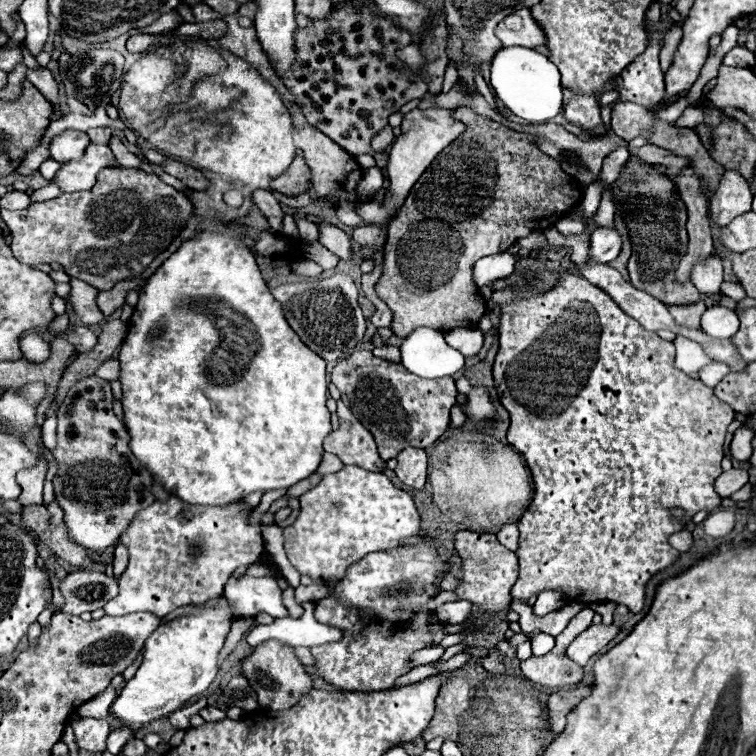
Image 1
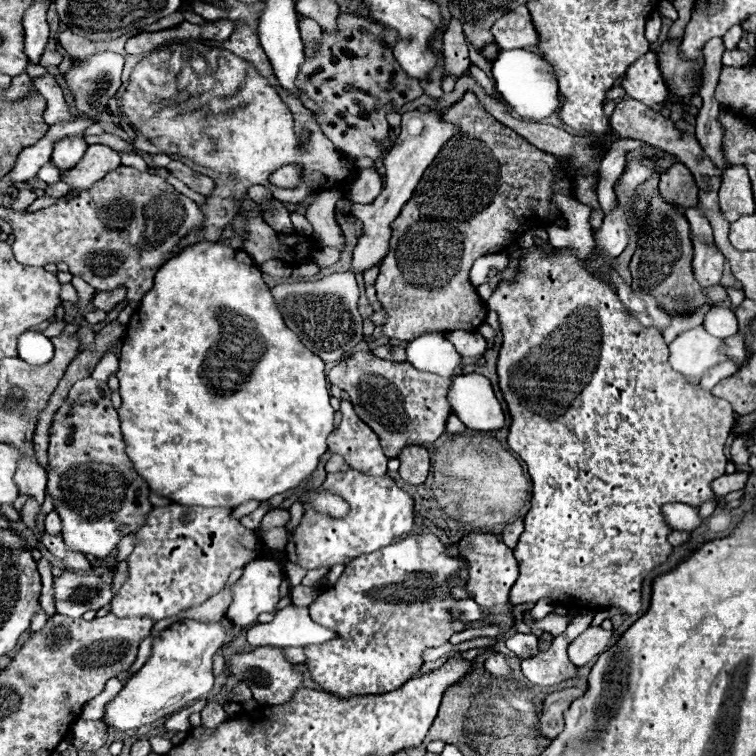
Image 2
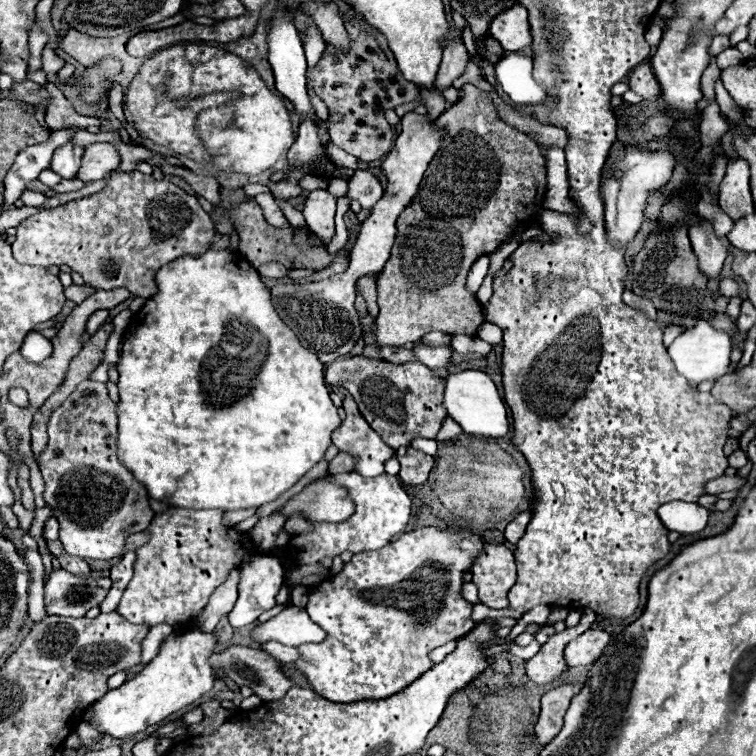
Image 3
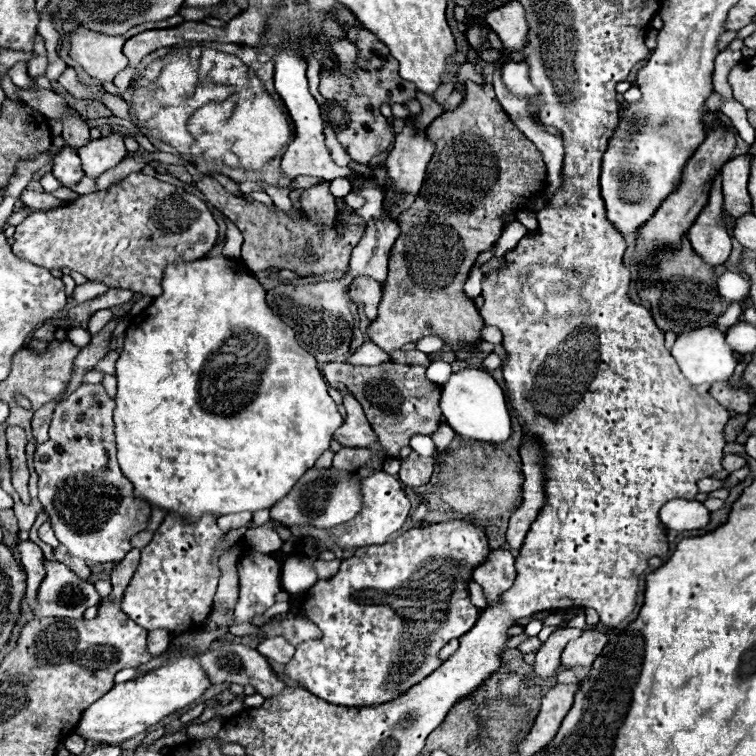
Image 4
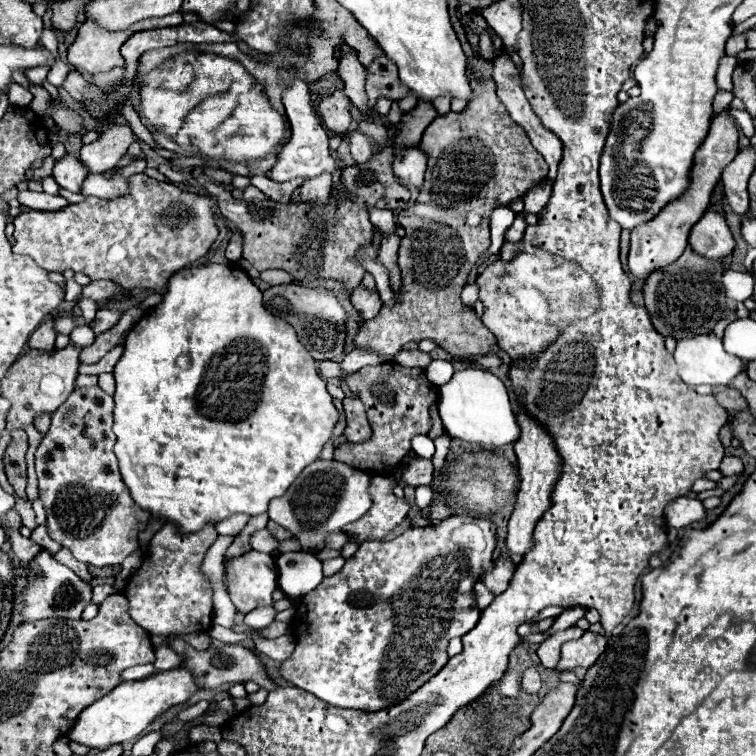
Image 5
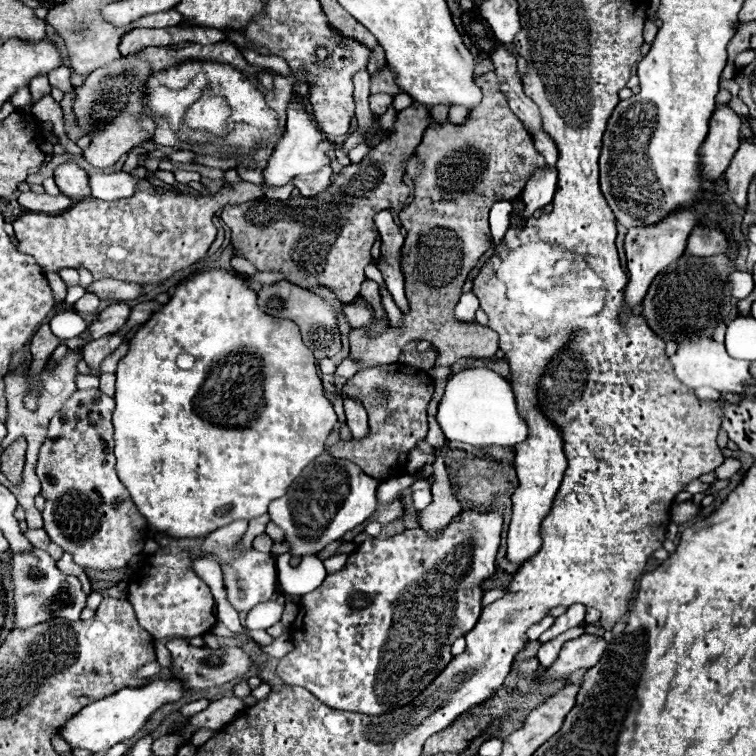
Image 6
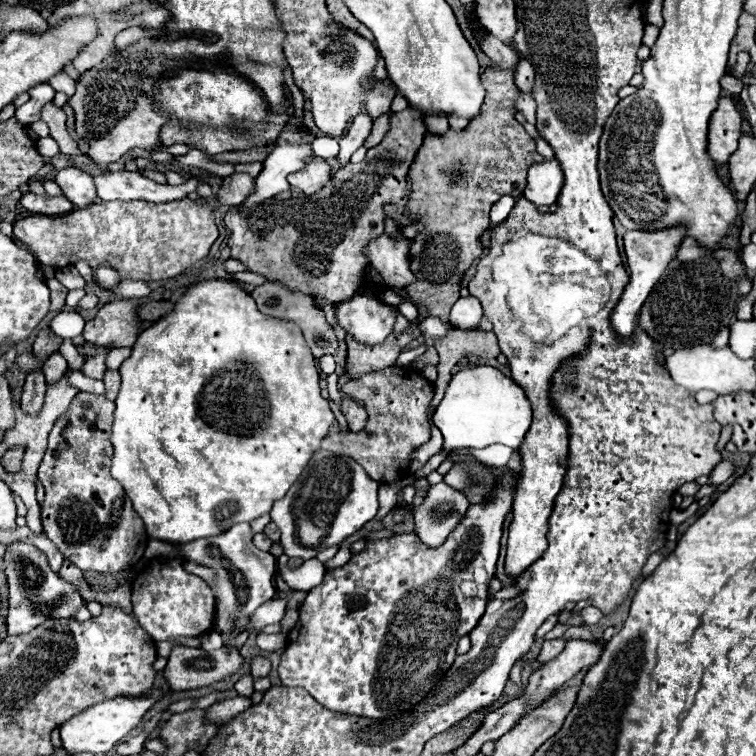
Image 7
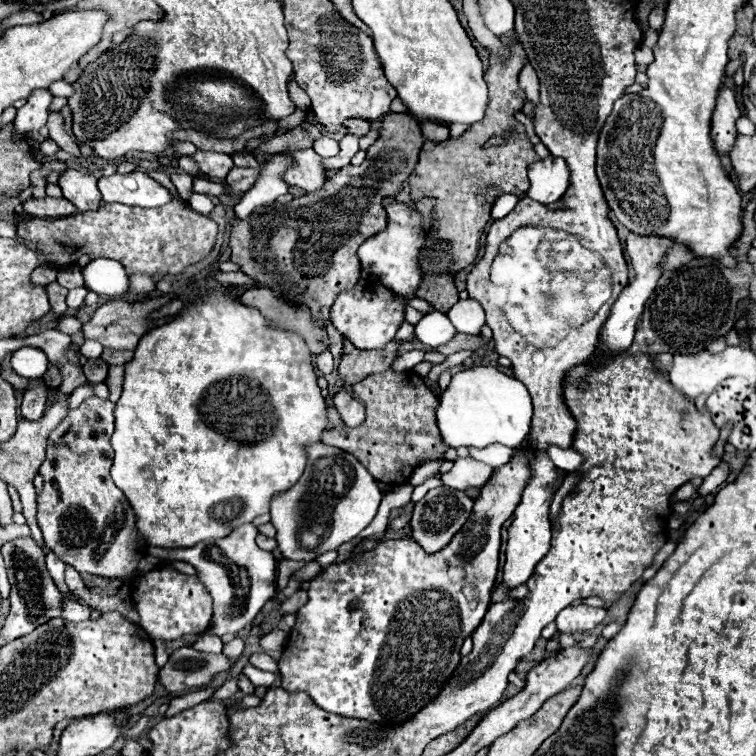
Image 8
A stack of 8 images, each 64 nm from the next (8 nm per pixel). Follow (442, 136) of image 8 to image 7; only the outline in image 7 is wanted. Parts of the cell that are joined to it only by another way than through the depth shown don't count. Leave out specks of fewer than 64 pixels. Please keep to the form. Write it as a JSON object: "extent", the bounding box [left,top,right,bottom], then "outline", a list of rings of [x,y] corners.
{"extent":[424,114,448,136],"outline":[[[428,114],[424,118],[424,126],[430,134],[442,136],[442,134],[448,132],[448,118],[438,118],[438,114]]]}

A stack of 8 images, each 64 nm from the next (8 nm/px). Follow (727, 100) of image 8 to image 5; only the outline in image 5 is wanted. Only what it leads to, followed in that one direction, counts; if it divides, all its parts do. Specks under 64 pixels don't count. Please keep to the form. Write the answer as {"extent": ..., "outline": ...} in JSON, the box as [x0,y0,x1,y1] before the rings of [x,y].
{"extent":[628,110,738,292],"outline":[[[724,110],[720,114],[716,114],[712,118],[710,124],[710,132],[706,136],[706,140],[702,142],[702,146],[698,148],[696,156],[694,156],[694,166],[692,166],[692,186],[690,190],[678,198],[678,202],[670,202],[670,206],[666,206],[666,210],[662,210],[662,214],[658,214],[658,218],[654,218],[654,222],[646,222],[642,226],[636,226],[630,232],[630,252],[628,252],[628,268],[634,274],[634,282],[632,282],[632,292],[642,292],[642,286],[646,282],[646,278],[662,268],[668,266],[672,262],[676,262],[682,256],[682,250],[688,244],[688,234],[692,230],[692,226],[704,216],[704,212],[710,206],[710,194],[716,186],[716,182],[720,180],[720,174],[724,170],[724,166],[728,162],[734,160],[734,156],[738,154],[738,124],[736,120]]]}

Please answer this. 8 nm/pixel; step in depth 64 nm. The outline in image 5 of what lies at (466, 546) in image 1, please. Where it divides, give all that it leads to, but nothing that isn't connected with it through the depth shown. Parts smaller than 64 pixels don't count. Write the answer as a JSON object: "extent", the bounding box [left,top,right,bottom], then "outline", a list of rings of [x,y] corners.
{"extent":[482,554,514,594],"outline":[[[502,554],[496,562],[494,562],[494,570],[490,570],[488,574],[482,576],[482,584],[486,584],[488,590],[492,590],[494,594],[502,594],[510,580],[512,580],[514,568],[512,568],[512,560],[508,554]]]}

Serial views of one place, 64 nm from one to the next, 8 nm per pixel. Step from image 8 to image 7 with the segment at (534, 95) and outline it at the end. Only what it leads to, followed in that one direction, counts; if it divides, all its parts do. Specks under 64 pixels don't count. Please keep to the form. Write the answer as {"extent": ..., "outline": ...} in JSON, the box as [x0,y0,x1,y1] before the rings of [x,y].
{"extent":[514,60,534,94],"outline":[[[520,60],[516,68],[516,74],[514,74],[514,80],[516,80],[516,86],[520,88],[520,92],[532,94],[532,88],[534,88],[534,68],[526,60]]]}

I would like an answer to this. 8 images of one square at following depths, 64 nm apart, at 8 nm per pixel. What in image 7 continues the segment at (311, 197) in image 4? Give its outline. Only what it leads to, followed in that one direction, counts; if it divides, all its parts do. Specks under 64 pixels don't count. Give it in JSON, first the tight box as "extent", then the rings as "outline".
{"extent":[288,156,330,194],"outline":[[[310,156],[306,158],[306,166],[300,172],[294,172],[288,176],[290,186],[300,188],[304,194],[314,194],[318,190],[322,190],[322,186],[330,180],[330,166],[318,158],[318,156]]]}

